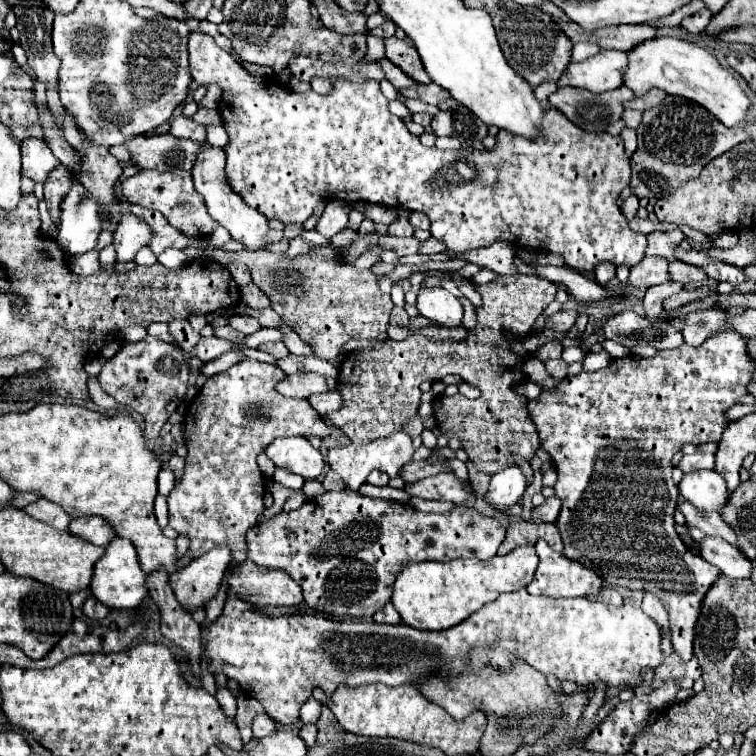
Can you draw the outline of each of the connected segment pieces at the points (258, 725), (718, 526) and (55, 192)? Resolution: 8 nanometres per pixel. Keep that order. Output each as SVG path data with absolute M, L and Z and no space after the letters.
M258 713L252 721L254 737L266 737L268 733L274 733L274 727L276 727L276 723L266 713Z
M684 503L684 505L680 505L678 509L684 513L688 525L698 527L698 529L700 529L702 533L706 533L706 535L722 537L722 539L726 539L730 545L734 545L736 549L740 549L734 529L724 521L724 517L722 517L720 511L700 511L700 509L696 509L694 505L690 505L690 503Z
M58 165L44 183L44 199L48 201L48 207L50 207L50 213L52 213L52 219L56 225L58 225L60 201L62 201L64 193L70 189L70 185L72 185L72 173L64 165Z

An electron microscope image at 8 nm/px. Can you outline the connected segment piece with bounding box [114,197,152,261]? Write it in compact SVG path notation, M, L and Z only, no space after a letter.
M122 197L120 199L122 219L114 233L118 261L132 261L134 255L138 253L138 249L148 245L148 241L152 237L152 227L144 219L136 217L130 207L132 207L132 203L126 197Z

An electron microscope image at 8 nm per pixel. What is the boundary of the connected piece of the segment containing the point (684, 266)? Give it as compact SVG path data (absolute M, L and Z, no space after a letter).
M668 261L668 271L670 271L670 279L682 281L684 285L692 285L706 279L706 273L702 269L682 261Z

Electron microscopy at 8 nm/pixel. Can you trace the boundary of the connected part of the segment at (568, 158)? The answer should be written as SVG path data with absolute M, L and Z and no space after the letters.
M192 33L190 41L188 41L188 53L190 53L190 75L198 85L210 85L210 83L218 83L222 89L222 101L220 101L220 113L224 119L224 127L226 133L230 137L230 143L226 145L226 177L228 183L242 195L244 203L254 207L256 211L260 211L262 215L266 215L268 219L278 219L282 223L304 223L314 207L318 205L318 199L342 199L342 201L368 201L368 203L378 203L378 205L386 205L386 207L408 207L412 211L422 211L428 215L430 219L430 233L432 237L440 239L446 243L448 249L454 251L470 251L470 249L478 249L478 247L488 247L496 241L510 241L514 245L526 247L526 249L534 249L534 251L550 251L550 253L558 253L564 257L566 267L578 271L578 273L592 273L596 269L598 263L612 263L612 265L626 265L626 267L634 267L644 259L644 251L648 247L646 235L644 233L636 233L628 227L628 219L624 217L624 213L620 211L616 199L620 195L620 191L624 187L628 187L630 183L630 159L626 157L626 147L622 137L614 137L610 133L588 133L578 129L572 121L568 121L566 117L562 117L562 113L554 111L552 107L546 109L546 117L544 117L544 133L542 133L542 141L526 141L524 137L514 137L512 133L500 131L496 135L496 145L492 149L474 149L474 147L460 147L456 151L442 151L438 147L424 147L420 143L420 139L416 135L412 135L406 125L402 123L400 117L392 115L388 109L388 99L382 95L378 81L364 81L364 83L356 83L344 77L336 77L332 79L332 91L328 95L318 95L312 89L304 91L304 93L296 93L290 89L284 89L278 83L266 83L266 79L262 77L254 77L250 75L228 51L220 49L214 39L210 35L204 33Z

